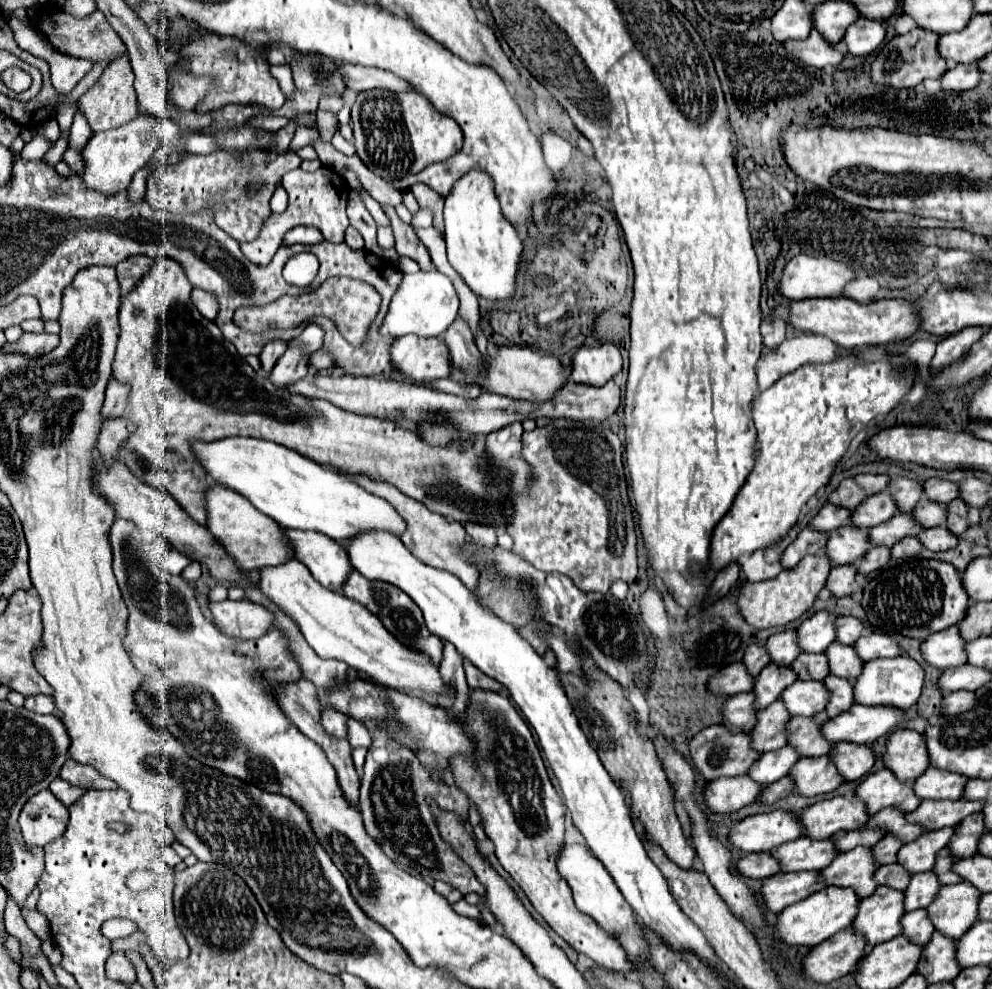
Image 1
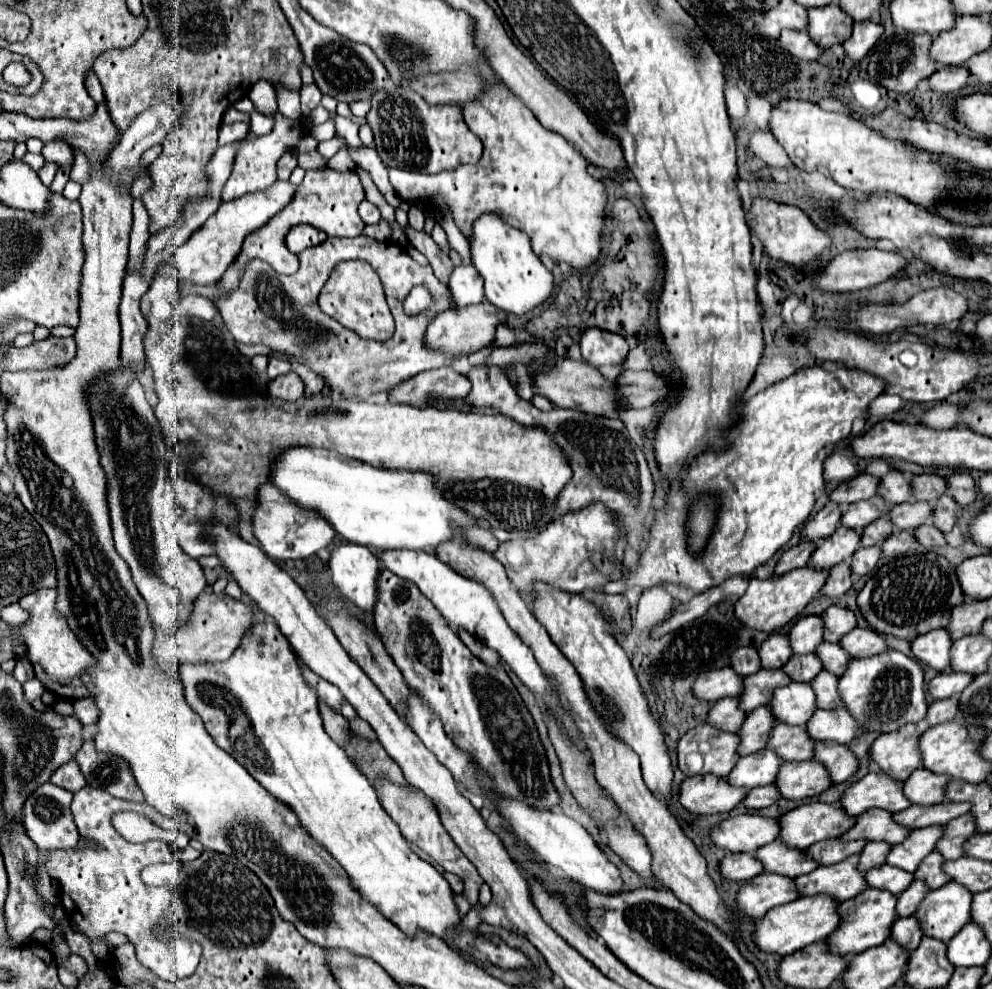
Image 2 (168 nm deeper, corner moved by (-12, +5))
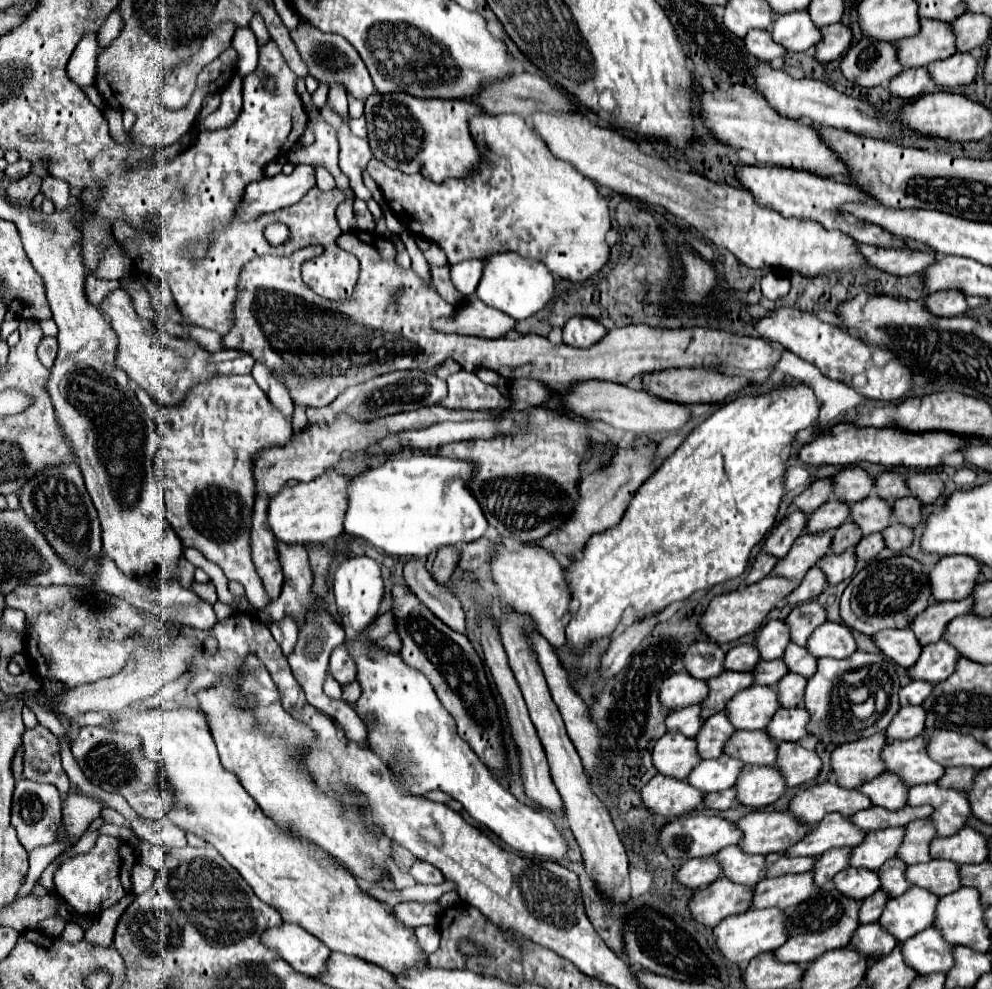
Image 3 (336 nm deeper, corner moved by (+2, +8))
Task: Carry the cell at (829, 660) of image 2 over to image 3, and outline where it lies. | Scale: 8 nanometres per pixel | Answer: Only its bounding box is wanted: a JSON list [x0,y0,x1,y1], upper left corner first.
[784,643,818,679]

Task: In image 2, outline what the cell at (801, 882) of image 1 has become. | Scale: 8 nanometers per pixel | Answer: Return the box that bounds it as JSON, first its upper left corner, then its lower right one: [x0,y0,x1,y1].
[736,872,800,920]

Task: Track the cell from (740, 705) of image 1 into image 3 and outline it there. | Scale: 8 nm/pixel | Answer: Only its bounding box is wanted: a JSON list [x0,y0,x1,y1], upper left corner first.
[666,705,702,737]

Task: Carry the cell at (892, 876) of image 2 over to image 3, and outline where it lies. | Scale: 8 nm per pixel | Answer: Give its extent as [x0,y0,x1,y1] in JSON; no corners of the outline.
[834,867,880,901]

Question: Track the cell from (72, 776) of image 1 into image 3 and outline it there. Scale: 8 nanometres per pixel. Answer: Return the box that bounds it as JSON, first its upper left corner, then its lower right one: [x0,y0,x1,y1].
[72,727,174,821]

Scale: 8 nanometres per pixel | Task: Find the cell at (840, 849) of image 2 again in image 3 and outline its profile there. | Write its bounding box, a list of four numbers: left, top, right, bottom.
[766,853,818,875]

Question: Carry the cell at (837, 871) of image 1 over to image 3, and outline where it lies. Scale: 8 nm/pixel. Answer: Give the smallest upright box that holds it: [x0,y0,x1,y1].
[754,873,820,907]

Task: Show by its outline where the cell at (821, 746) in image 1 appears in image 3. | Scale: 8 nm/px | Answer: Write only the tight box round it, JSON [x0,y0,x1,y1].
[726,731,778,765]

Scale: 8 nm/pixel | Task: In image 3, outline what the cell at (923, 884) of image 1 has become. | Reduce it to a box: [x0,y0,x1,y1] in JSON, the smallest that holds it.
[860,889,890,923]

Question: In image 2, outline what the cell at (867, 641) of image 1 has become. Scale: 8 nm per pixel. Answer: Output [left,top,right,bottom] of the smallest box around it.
[838,628,888,658]

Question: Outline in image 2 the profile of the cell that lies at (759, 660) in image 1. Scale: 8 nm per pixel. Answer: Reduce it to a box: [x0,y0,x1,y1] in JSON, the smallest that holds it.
[730,648,760,676]

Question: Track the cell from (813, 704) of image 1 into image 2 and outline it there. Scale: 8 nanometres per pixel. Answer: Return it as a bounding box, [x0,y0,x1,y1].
[770,682,816,726]

